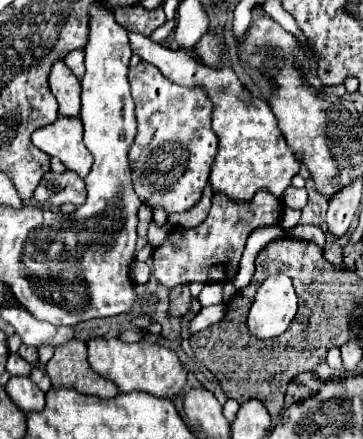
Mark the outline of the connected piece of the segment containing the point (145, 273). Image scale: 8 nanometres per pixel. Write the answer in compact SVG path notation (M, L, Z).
M134 262L130 270L130 278L136 280L138 284L146 284L150 280L150 268L144 262Z

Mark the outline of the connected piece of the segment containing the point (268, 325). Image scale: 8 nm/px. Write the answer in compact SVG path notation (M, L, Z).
M285 274L269 276L259 287L248 314L248 328L257 338L280 336L296 316L296 294L292 280Z

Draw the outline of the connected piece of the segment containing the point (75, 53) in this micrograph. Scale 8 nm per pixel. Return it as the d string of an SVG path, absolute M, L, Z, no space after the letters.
M72 50L66 58L64 58L66 66L78 76L82 78L84 76L84 50Z

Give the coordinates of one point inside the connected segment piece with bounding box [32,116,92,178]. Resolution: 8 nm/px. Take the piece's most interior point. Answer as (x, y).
(62, 139)

